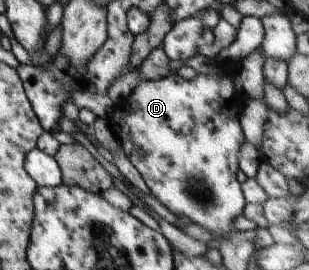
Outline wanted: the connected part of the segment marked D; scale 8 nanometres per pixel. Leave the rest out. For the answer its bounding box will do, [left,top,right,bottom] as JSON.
[106,69,247,235]

